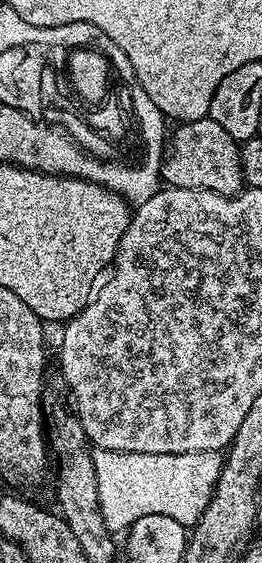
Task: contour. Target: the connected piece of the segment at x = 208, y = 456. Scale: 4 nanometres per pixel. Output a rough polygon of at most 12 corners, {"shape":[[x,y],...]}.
{"shape":[[95,450],[101,516],[193,528],[223,467],[217,450]]}

